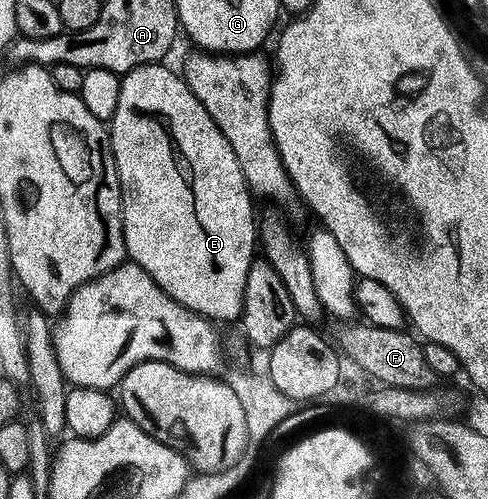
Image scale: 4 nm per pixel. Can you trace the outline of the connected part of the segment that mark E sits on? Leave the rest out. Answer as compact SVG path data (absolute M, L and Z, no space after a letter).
M164 63L140 65L120 77L121 89L119 90L118 106L112 119L108 121L109 144L113 149L114 162L117 165L117 174L121 183L121 217L124 220L124 241L128 259L138 264L146 274L162 288L167 295L174 300L196 312L210 321L233 320L241 315L243 306L243 294L249 267L255 259L255 241L259 236L259 228L253 224L253 203L249 185L245 182L245 175L239 166L239 158L235 158L235 150L227 142L227 138L219 130L217 123L207 114L203 102L195 98L195 94L189 89L180 75L177 76L169 68L164 68Z

